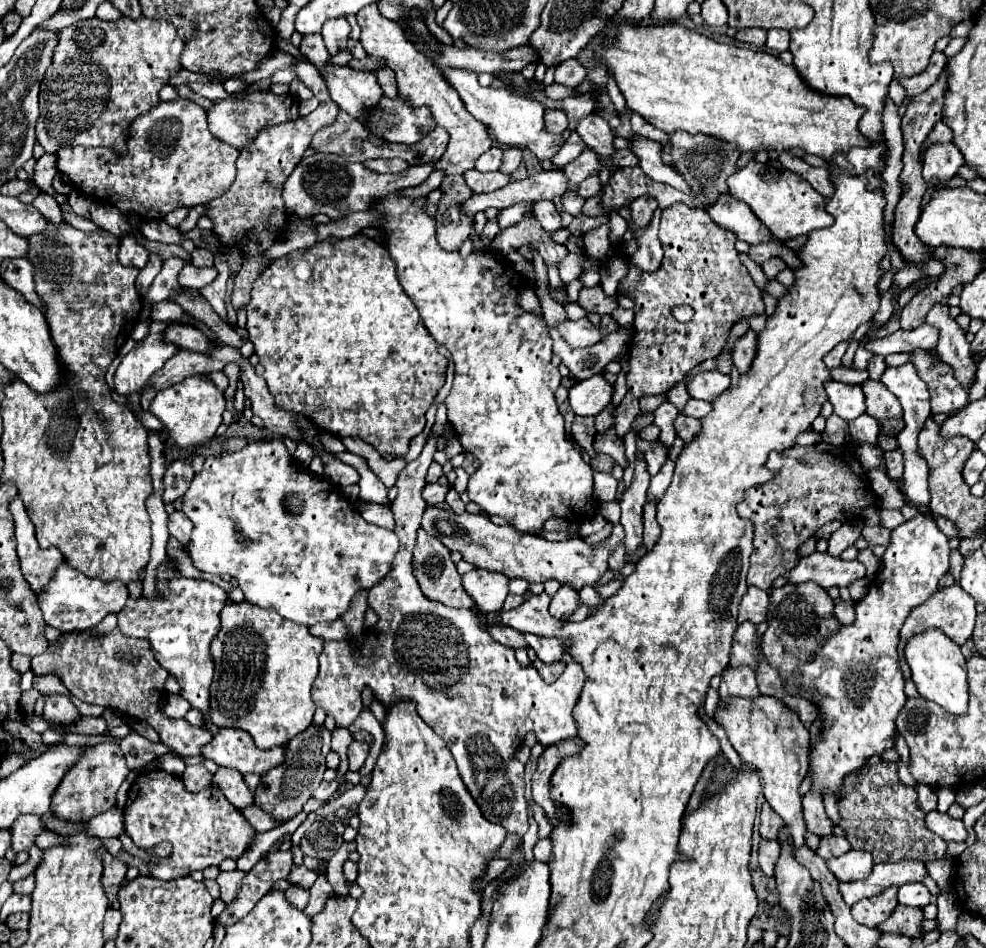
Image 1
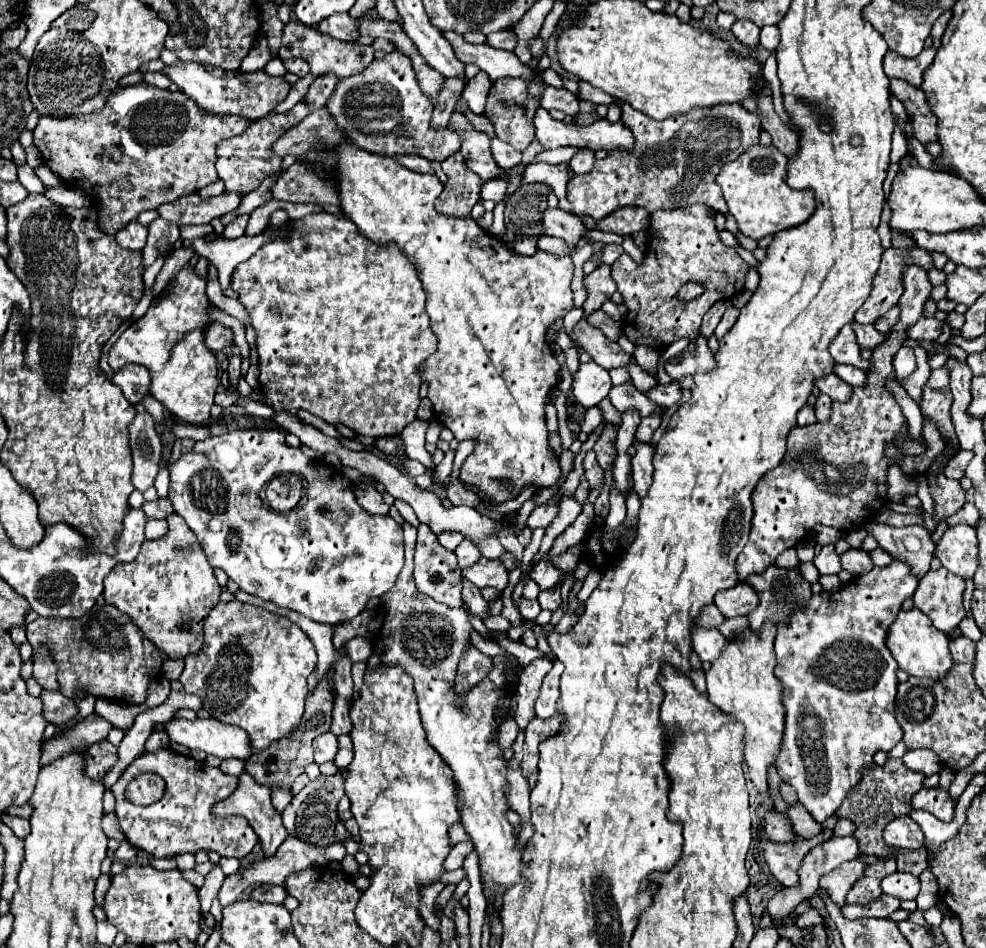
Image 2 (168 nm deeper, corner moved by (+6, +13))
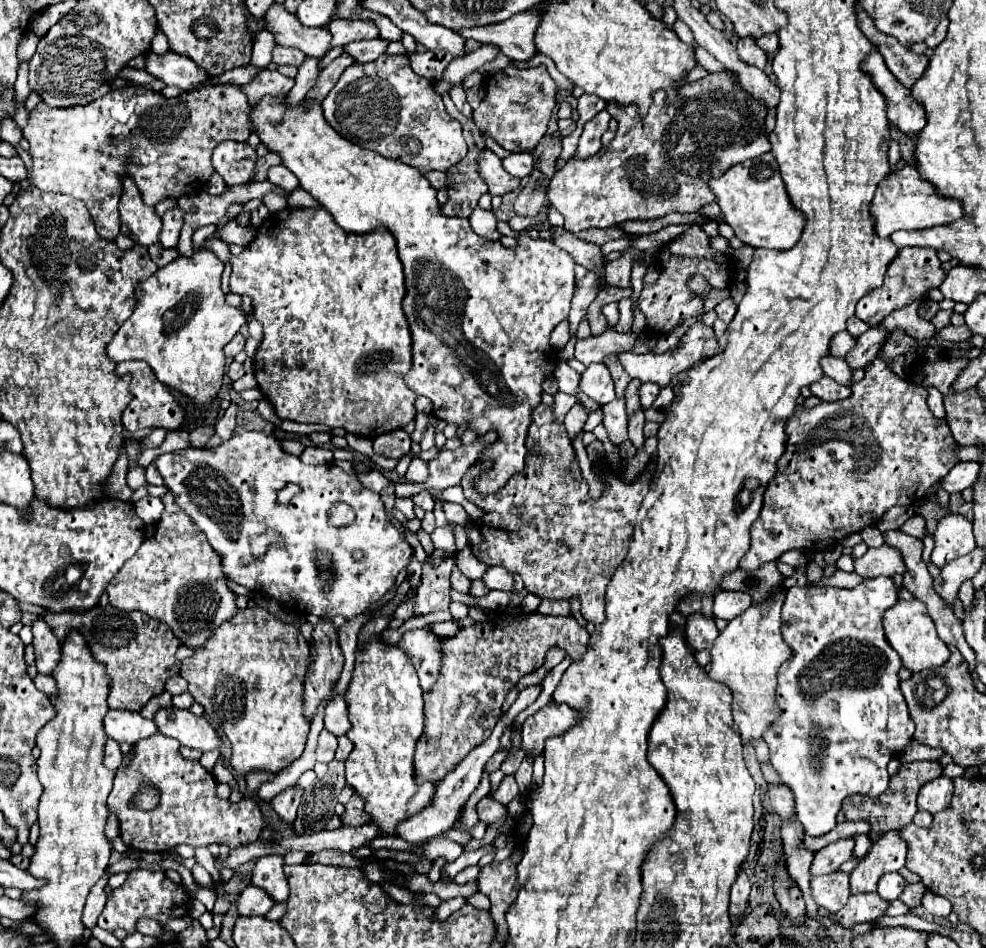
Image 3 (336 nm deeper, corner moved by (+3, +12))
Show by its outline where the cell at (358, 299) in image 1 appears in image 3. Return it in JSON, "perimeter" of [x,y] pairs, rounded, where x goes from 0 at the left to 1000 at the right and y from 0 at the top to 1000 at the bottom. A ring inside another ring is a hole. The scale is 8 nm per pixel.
{"perimeter":[[[288,219],[284,224],[272,226],[272,230],[262,238],[258,253],[247,262],[245,268],[232,267],[231,257],[223,252],[211,251],[206,261],[215,265],[226,276],[233,276],[233,306],[239,310],[252,310],[258,319],[258,333],[268,344],[268,359],[264,361],[260,376],[258,376],[258,397],[262,401],[262,409],[268,420],[278,428],[280,437],[286,443],[298,443],[308,447],[329,447],[335,451],[349,451],[351,456],[365,458],[371,462],[379,462],[398,454],[404,454],[420,443],[422,430],[420,422],[422,416],[410,405],[410,395],[416,390],[418,382],[418,357],[414,348],[412,333],[408,329],[408,314],[410,314],[410,289],[408,278],[402,268],[402,253],[391,241],[381,241],[373,247],[355,247],[349,245],[337,228],[327,219]]]}

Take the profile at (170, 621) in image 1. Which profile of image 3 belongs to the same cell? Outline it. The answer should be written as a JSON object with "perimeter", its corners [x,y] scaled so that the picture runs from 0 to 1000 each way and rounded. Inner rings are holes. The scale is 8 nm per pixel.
{"perimeter":[[[172,517],[164,523],[164,530],[166,540],[156,568],[140,578],[136,589],[132,589],[110,616],[108,624],[116,641],[148,646],[152,652],[170,658],[187,681],[201,686],[225,656],[237,652],[241,646],[239,627],[231,620],[223,589],[211,574],[209,563],[181,536]]]}

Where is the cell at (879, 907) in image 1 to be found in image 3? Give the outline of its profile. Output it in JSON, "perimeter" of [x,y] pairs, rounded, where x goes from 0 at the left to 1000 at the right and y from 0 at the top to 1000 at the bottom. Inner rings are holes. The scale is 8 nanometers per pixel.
{"perimeter":[[[913,878],[895,880],[888,888],[884,888],[880,901],[872,907],[872,911],[862,922],[862,939],[864,943],[886,941],[890,928],[901,920],[911,920],[919,909],[921,890],[913,882]]]}

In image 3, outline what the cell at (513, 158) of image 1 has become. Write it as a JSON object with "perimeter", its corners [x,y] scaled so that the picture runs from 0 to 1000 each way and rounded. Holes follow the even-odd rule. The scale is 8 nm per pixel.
{"perimeter":[[[515,70],[491,84],[493,101],[489,110],[479,118],[481,131],[489,141],[501,146],[509,156],[517,160],[531,160],[546,152],[556,137],[558,120],[564,112],[564,89],[558,82],[554,70],[521,72]]]}

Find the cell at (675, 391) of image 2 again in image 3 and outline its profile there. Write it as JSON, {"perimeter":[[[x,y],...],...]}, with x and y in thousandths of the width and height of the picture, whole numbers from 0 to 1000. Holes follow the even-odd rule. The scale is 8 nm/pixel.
{"perimeter":[[[651,405],[651,407],[649,407],[649,414],[647,414],[647,418],[649,418],[649,428],[655,432],[655,430],[665,422],[667,414],[669,414],[667,407],[663,407],[663,405]]]}

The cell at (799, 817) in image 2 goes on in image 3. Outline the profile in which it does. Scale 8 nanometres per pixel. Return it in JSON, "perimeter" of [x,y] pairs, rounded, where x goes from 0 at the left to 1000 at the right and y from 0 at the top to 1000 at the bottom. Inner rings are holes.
{"perimeter":[[[779,827],[779,838],[781,838],[783,852],[793,863],[801,863],[805,859],[805,840],[803,840],[803,835],[801,835],[801,831],[797,827],[789,827],[789,829]]]}

